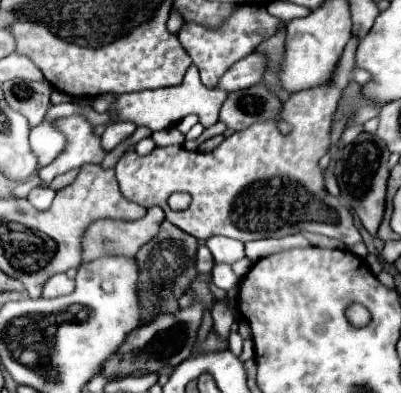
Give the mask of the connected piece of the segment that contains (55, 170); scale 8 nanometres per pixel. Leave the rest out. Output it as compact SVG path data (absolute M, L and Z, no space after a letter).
M82 115L58 119L54 125L64 133L66 149L52 161L50 169L40 171L44 181L50 183L60 173L82 167L86 163L100 163L104 159L106 153L100 147L100 137L92 133L92 125Z

